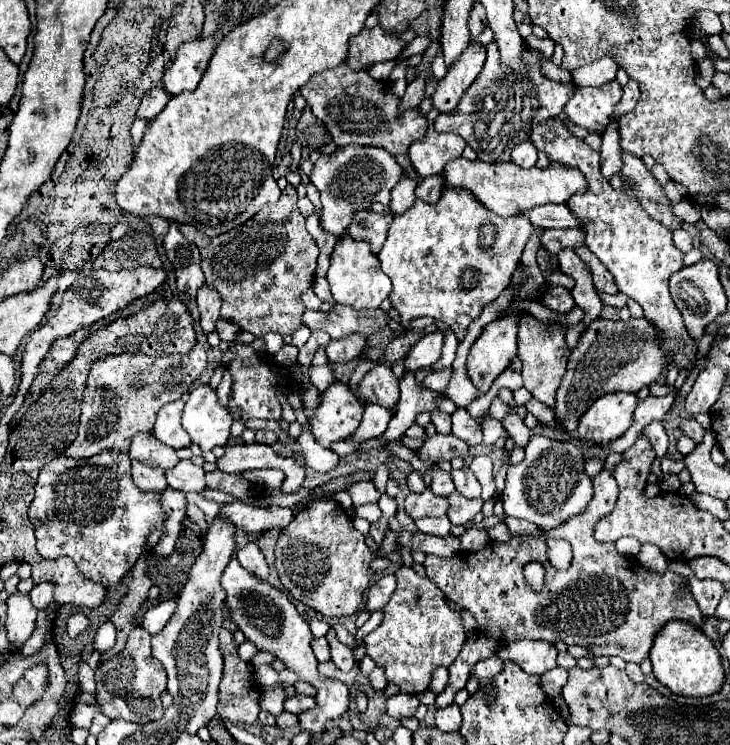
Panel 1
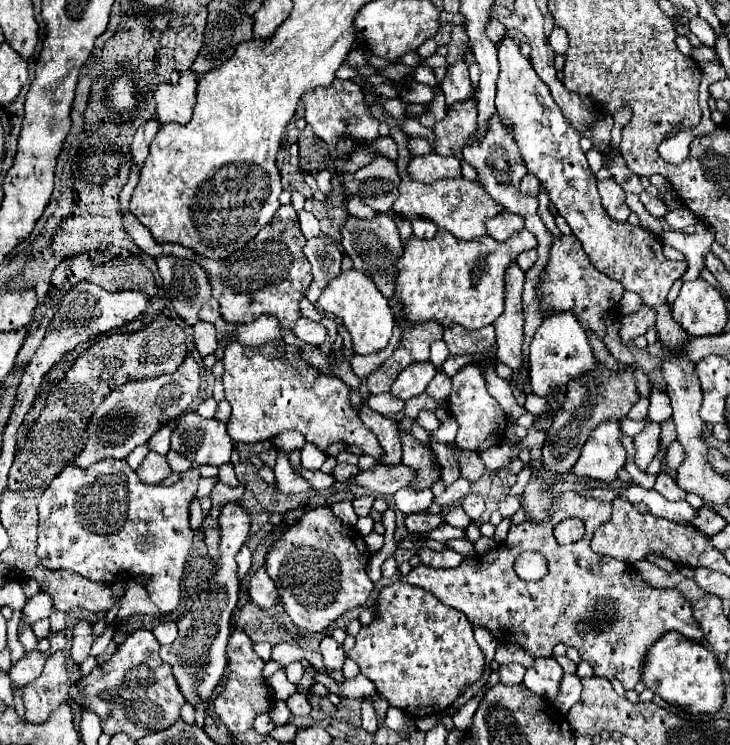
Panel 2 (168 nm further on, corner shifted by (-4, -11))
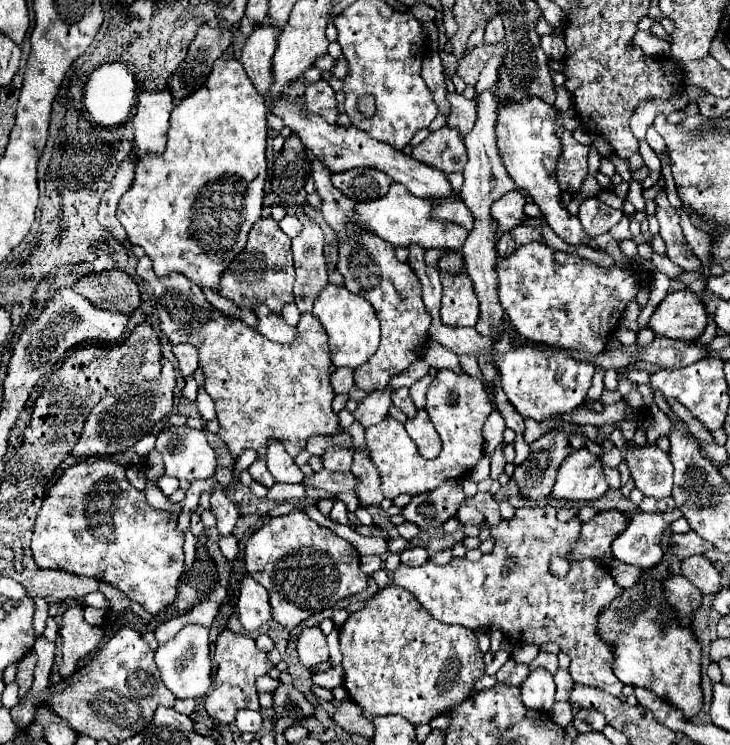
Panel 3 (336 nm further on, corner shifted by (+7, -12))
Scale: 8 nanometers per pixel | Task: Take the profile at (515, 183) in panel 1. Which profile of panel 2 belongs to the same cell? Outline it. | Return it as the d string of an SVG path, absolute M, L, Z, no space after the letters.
M400 127L390 130L390 136L395 140L398 148L398 158L396 166L400 173L400 197L394 201L392 205L392 213L412 221L416 217L420 219L428 219L432 223L436 223L438 229L452 233L454 237L462 239L462 241L472 241L478 239L482 235L486 235L486 219L490 219L492 215L502 213L502 207L480 187L478 181L468 181L468 179L438 179L434 183L418 183L414 181L408 171L406 171L408 163L411 159L407 148L408 138Z

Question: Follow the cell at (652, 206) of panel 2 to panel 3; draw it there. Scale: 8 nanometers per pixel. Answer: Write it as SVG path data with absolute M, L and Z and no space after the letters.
M610 188L603 189L603 192L599 194L599 200L603 200L608 206L615 209L621 209L625 199L617 197Z

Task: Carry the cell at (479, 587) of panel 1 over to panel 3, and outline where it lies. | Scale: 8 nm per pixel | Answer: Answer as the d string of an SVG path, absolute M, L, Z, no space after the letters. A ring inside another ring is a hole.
M537 506L537 508L519 508L515 512L517 516L509 520L501 520L499 526L491 528L491 536L495 538L495 548L489 554L483 554L479 562L469 562L465 558L453 558L445 566L437 566L431 562L425 562L423 566L411 568L401 564L393 574L393 584L407 588L427 610L435 620L441 620L445 624L459 624L471 630L477 628L497 628L503 632L505 638L509 638L515 644L545 644L545 642L557 642L559 648L571 658L573 662L573 682L601 688L603 692L609 692L611 696L621 696L623 682L613 672L613 646L607 644L599 636L597 620L603 610L611 606L611 602L623 594L623 588L613 580L607 568L597 564L593 558L573 560L573 544L579 538L581 532L581 520L571 518L569 522L557 520L557 510L553 506ZM509 556L519 558L517 570L513 570L509 576L503 576L501 570L505 566L505 560ZM559 556L569 562L567 576L555 576L549 570L551 560Z

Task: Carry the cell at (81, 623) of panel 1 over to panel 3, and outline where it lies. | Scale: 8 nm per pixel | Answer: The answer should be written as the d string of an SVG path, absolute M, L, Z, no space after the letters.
M73 606L61 616L59 634L63 652L59 674L61 678L67 678L75 672L79 658L87 656L91 650L97 648L97 644L103 638L103 630L87 624L83 618L83 610L79 606Z

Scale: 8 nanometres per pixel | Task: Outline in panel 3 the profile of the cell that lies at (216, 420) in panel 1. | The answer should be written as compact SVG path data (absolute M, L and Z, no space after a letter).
M169 426L157 436L157 452L163 456L165 474L179 480L201 480L215 474L215 452L207 442L205 430L189 426Z

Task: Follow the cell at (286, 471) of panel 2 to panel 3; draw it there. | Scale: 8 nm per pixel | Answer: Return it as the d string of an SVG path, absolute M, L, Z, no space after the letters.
M275 482L269 488L267 498L273 500L273 502L295 502L295 500L303 500L305 498L305 486L303 484L283 484L283 482Z

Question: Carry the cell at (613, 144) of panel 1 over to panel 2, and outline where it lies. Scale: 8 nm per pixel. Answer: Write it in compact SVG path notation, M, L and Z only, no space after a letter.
M606 179L606 181L598 181L598 193L602 199L602 207L604 211L608 211L608 215L616 221L626 221L630 215L630 209L624 201L624 191L620 185L614 183L614 179Z

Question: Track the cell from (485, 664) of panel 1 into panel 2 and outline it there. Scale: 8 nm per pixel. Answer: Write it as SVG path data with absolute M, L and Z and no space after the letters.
M508 663L500 667L500 681L504 685L518 685L522 683L522 677L526 673L526 667L520 663Z

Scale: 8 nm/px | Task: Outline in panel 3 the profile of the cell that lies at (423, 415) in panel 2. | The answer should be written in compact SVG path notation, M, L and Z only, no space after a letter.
M399 388L399 390L395 392L395 396L393 396L393 404L395 404L397 408L401 408L401 410L407 414L409 420L413 420L413 418L417 416L417 408L415 408L413 400L409 398L409 388Z

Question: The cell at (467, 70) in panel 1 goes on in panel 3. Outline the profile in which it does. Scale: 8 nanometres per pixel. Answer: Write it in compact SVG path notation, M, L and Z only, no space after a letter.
M449 126L439 128L425 142L415 146L411 156L419 162L425 162L427 166L443 170L445 174L463 172L467 164L463 138L457 132L457 128L449 128Z

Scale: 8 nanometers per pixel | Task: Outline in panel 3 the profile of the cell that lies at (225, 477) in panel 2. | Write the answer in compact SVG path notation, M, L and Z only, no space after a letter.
M215 490L211 494L211 512L217 518L217 530L219 536L229 536L231 530L235 528L237 520L239 520L239 510L237 506L229 500L229 496L225 494L225 490Z

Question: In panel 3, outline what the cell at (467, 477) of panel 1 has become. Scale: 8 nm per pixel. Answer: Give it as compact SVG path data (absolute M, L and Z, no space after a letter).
M461 506L459 512L457 512L457 518L459 518L463 524L479 524L479 522L483 520L483 514L477 512L477 508Z

